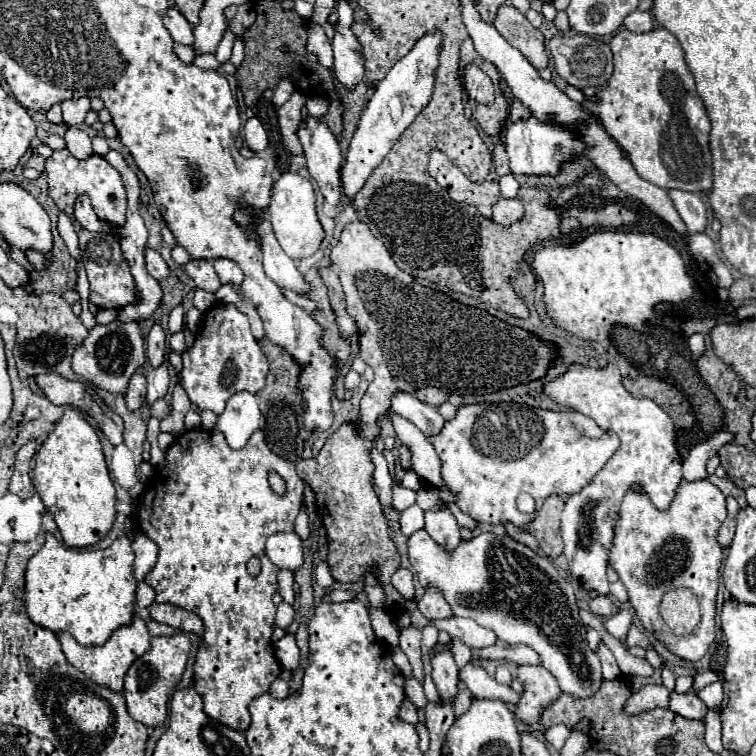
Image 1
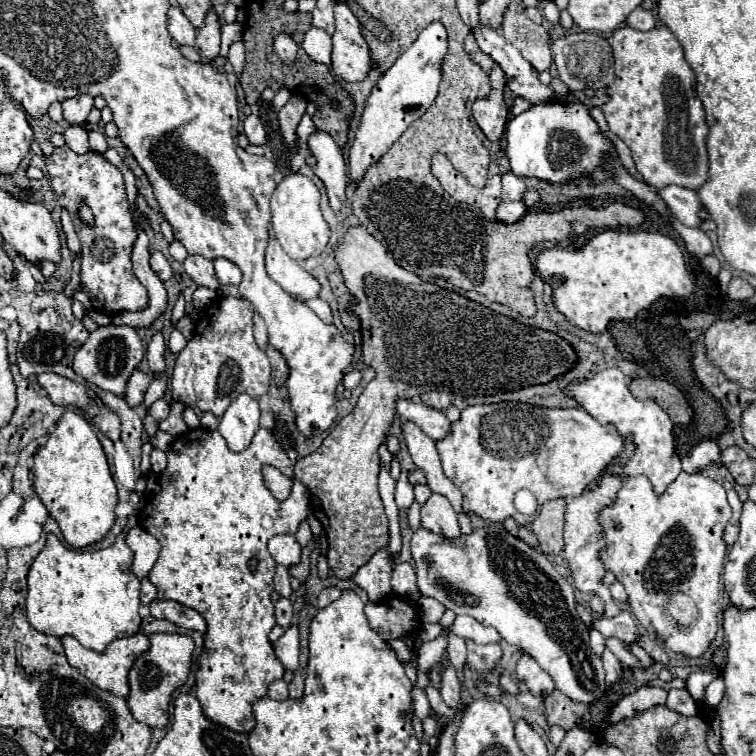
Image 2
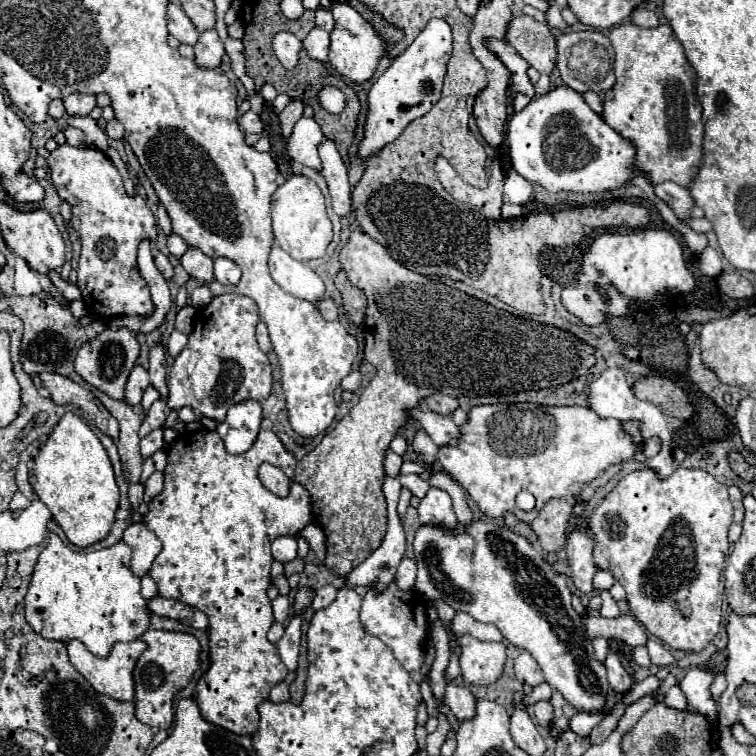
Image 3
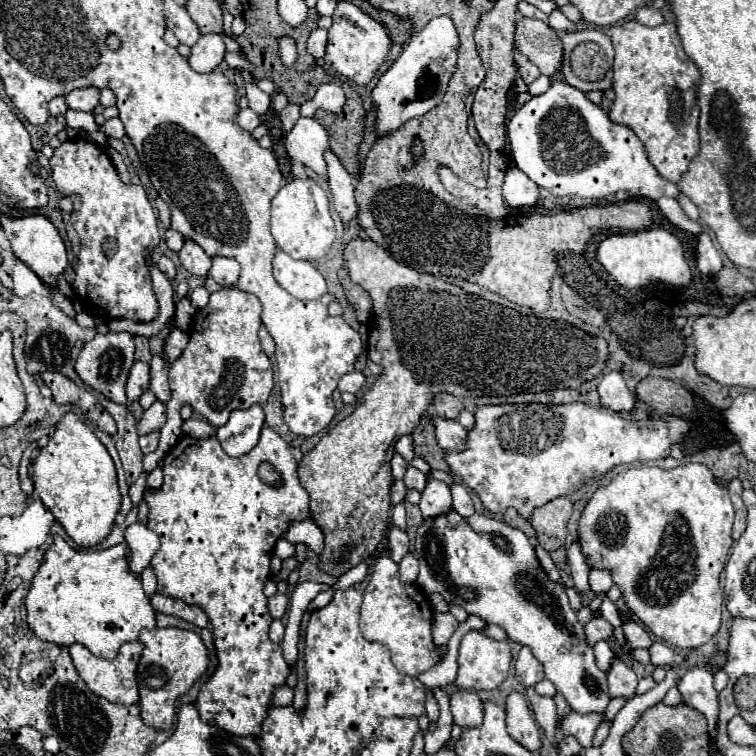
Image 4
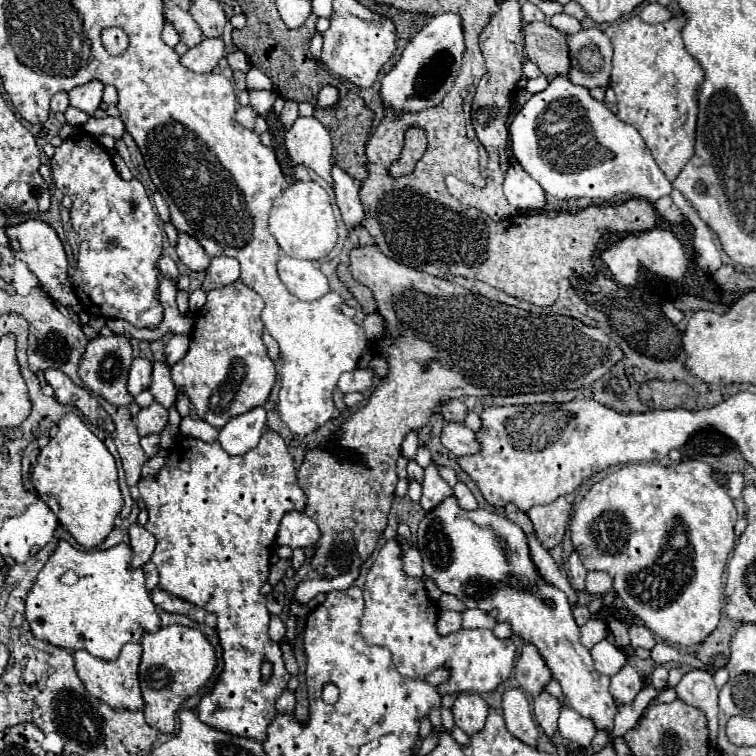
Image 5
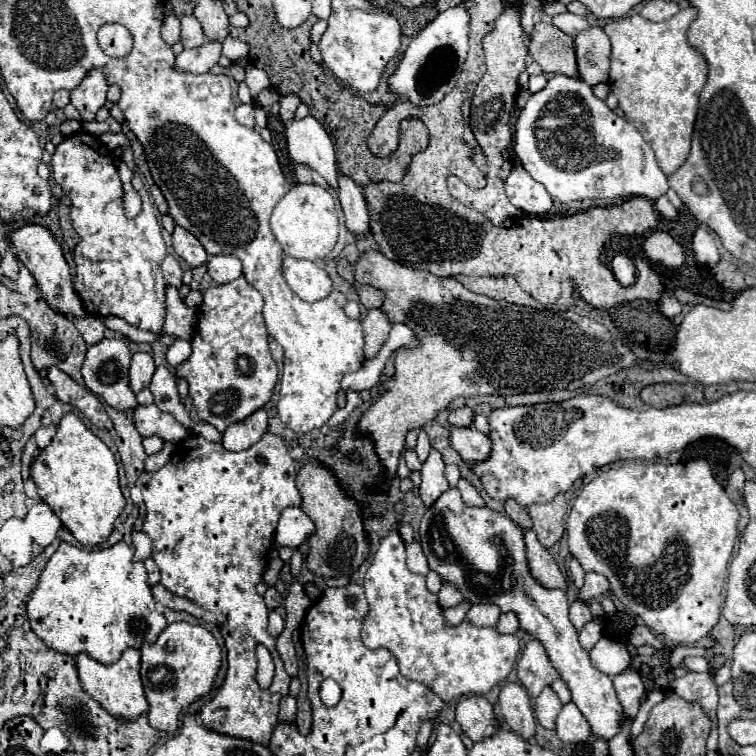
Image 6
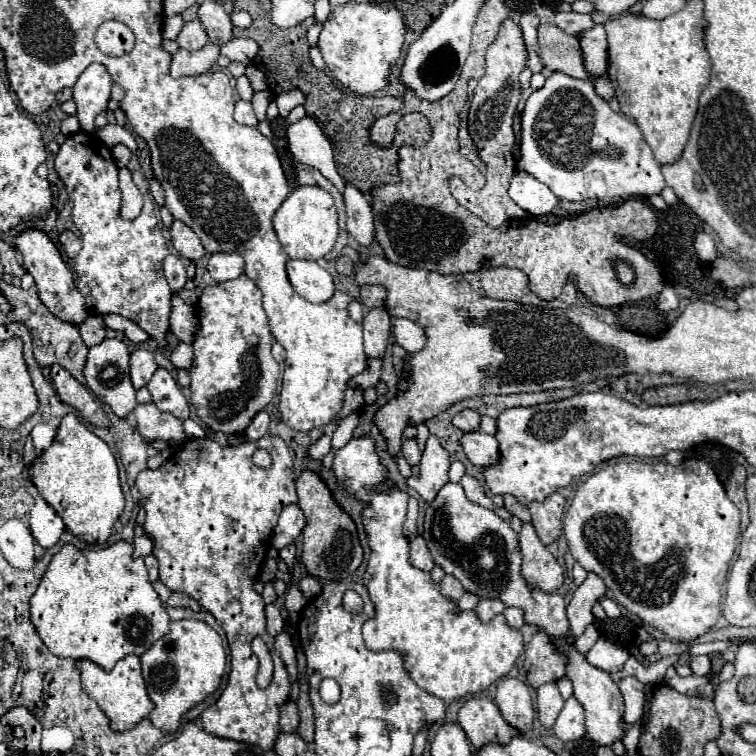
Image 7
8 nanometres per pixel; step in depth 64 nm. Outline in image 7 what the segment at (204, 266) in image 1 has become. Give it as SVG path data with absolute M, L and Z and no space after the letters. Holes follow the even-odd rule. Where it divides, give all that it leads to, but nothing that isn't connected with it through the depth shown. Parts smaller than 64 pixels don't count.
M174 220L170 226L170 238L172 238L172 246L188 260L200 260L206 250L202 248L200 238L196 236L196 232L192 232L192 228L188 228L184 222Z

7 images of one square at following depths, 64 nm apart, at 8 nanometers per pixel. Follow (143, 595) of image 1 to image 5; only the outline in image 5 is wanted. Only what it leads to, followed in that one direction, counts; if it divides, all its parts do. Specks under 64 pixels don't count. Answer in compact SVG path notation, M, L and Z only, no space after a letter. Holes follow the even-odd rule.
M152 562L144 564L144 574L146 574L146 588L152 592L158 586L158 572Z

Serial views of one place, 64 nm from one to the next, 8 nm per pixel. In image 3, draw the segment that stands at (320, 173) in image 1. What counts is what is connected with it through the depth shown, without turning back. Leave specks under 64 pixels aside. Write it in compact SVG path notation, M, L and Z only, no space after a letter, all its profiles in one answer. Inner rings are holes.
M324 140L318 148L320 160L322 160L322 176L326 178L330 196L332 196L332 208L338 216L348 216L352 212L352 188L348 182L348 170L342 162L334 142Z

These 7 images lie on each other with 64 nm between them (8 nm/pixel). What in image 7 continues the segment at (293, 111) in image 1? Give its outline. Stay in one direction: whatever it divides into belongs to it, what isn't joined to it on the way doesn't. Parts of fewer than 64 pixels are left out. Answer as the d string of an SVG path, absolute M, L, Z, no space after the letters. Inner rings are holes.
M288 90L288 92L282 92L276 96L276 104L278 104L278 110L280 110L280 116L286 118L290 114L292 108L300 106L304 102L304 92L300 90Z

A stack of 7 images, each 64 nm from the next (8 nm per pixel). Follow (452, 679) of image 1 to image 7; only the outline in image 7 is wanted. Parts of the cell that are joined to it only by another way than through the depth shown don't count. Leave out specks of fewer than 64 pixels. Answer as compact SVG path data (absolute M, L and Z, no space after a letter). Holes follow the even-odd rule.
M470 698L458 712L458 724L468 734L474 748L486 744L506 744L514 736L520 736L520 730L512 728L488 698Z

